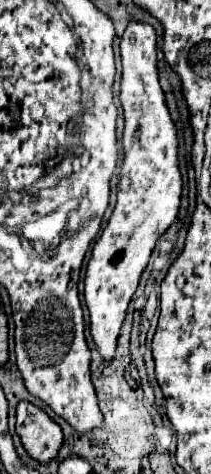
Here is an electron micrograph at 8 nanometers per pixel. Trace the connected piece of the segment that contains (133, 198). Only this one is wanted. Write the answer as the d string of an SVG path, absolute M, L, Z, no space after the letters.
M133 21L121 39L123 79L123 163L113 215L93 247L85 277L85 303L91 313L91 335L99 353L113 359L127 305L161 235L175 221L181 199L177 131L169 117L157 75L157 35L149 23Z

